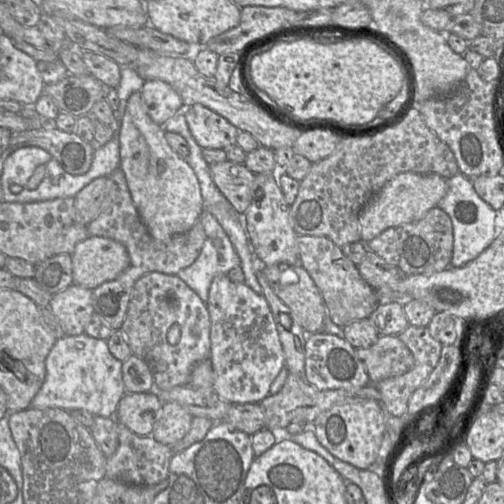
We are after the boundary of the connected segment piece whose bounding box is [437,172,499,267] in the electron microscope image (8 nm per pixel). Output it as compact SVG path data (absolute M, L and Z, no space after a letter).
M459 172L446 180L448 191L437 206L452 221L453 250L450 266L461 267L475 259L495 239L498 234L499 216L497 211L477 195L470 178Z

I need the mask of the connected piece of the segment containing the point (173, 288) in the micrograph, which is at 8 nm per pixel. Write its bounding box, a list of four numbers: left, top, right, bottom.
[121,272,210,391]

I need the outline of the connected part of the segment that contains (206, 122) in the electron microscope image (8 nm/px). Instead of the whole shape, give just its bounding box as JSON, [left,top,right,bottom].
[183,104,238,149]

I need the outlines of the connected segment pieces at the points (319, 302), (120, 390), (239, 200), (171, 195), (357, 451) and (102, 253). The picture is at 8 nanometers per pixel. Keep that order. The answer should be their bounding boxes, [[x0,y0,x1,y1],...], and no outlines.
[[263,264,327,332],[30,333,126,418],[209,161,255,214],[119,92,203,241],[312,401,385,469],[71,236,130,289]]

